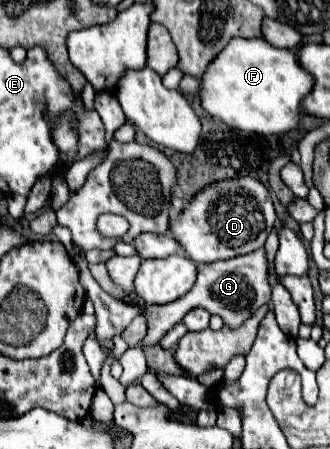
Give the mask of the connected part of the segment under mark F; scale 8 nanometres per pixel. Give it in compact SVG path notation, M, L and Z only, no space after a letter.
M234 38L210 62L202 82L202 106L224 124L256 134L286 134L298 128L302 100L312 92L314 76L304 70L296 52L280 50L262 38Z

